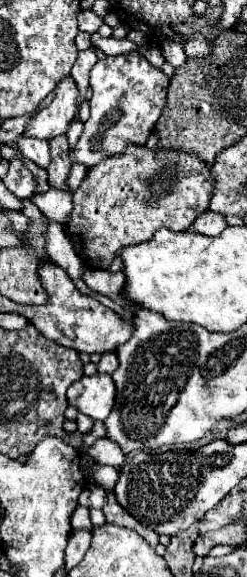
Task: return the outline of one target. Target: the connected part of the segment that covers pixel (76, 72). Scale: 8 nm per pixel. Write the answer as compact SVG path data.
M88 48L84 52L78 52L78 58L72 66L72 76L80 88L80 102L84 100L84 94L88 90L88 74L92 70L92 66L98 62L96 54L94 54L94 48Z

